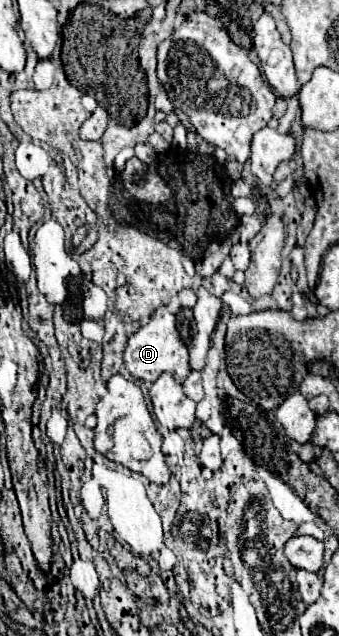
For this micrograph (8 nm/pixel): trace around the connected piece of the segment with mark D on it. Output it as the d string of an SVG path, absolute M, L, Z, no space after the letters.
M159 307L153 313L153 319L127 339L123 357L125 357L127 371L139 381L153 383L153 381L157 381L157 377L161 373L171 373L177 383L183 383L187 379L187 375L191 373L187 347L179 335L179 329L177 329L177 317L173 313L169 313L167 307Z

